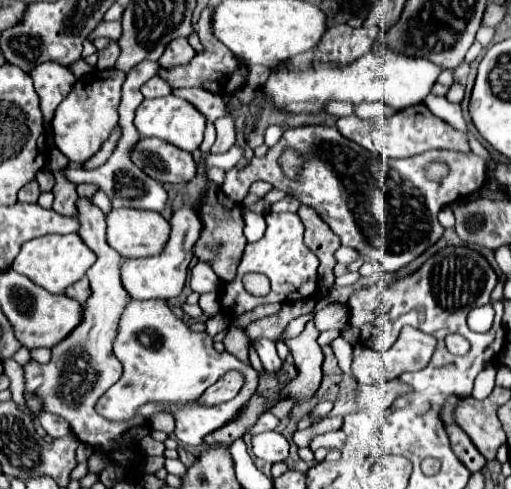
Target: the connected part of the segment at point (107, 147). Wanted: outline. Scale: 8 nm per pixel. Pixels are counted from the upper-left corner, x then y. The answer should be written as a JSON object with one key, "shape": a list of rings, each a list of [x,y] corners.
{"shape":[[[116,126],[116,128],[114,128],[114,134],[110,134],[110,138],[102,144],[100,152],[98,152],[92,160],[88,160],[88,162],[84,164],[84,168],[86,168],[86,170],[92,170],[92,168],[102,166],[102,164],[112,156],[112,152],[114,152],[114,148],[116,148],[116,144],[118,144],[120,136],[122,136],[122,128],[120,128],[120,126]]]}

